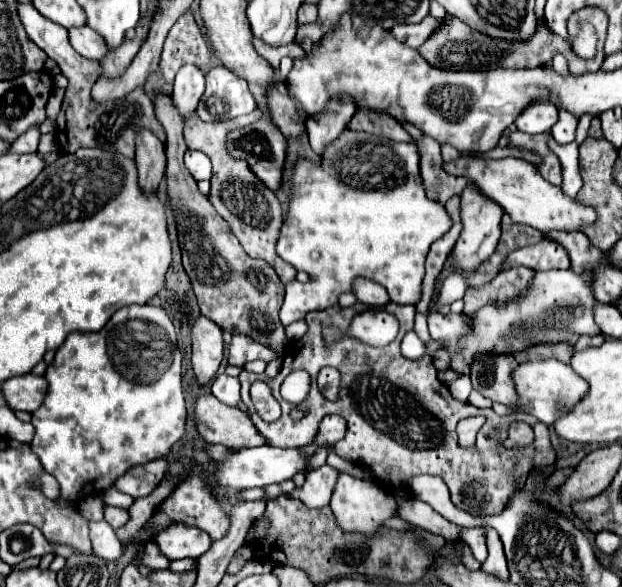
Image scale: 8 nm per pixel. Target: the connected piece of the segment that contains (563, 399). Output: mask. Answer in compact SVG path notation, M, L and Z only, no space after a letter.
M558 359L524 361L514 369L512 379L516 385L516 393L518 393L516 411L530 413L546 425L552 425L556 421L556 415L562 415L568 407L572 407L572 403L580 401L588 391L588 385L584 383L584 379L580 379L572 371L570 365L566 365Z

